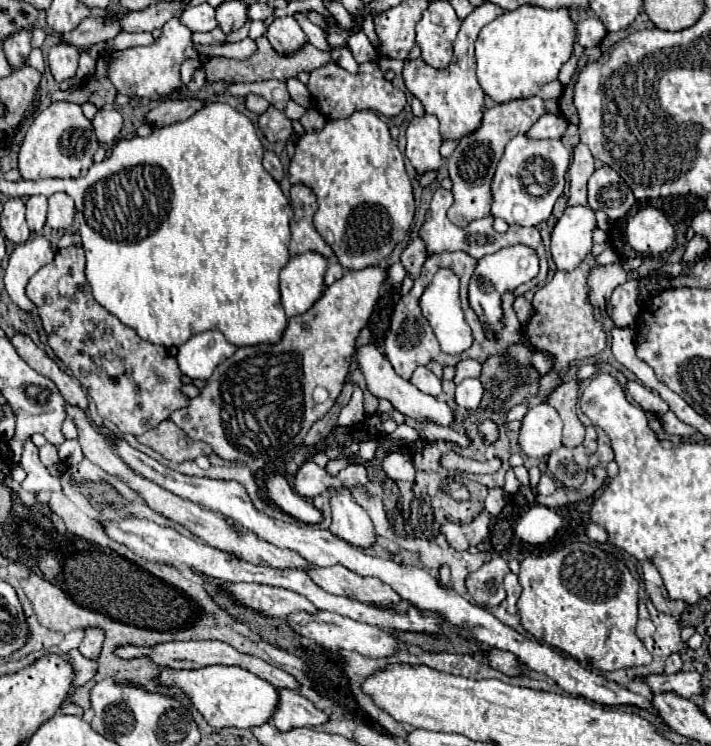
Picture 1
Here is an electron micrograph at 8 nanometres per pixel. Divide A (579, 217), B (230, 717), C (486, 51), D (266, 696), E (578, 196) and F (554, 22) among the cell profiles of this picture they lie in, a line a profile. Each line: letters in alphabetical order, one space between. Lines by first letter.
A
B D
C F
E

